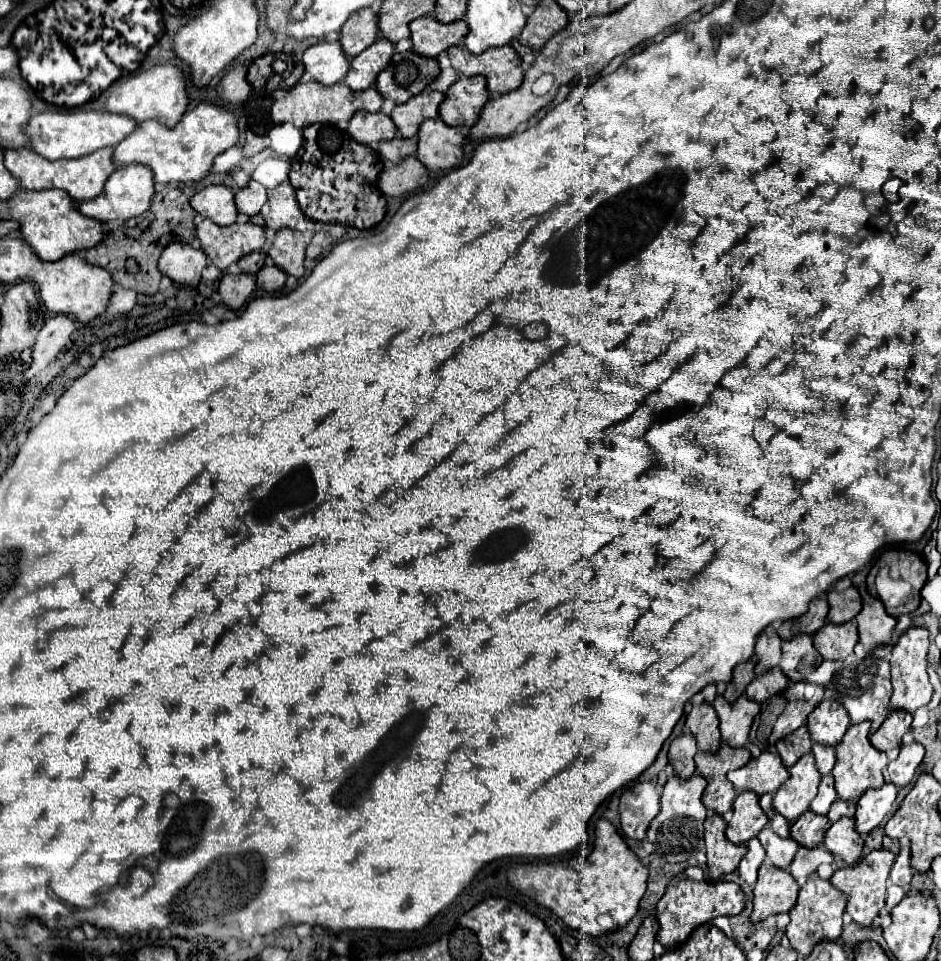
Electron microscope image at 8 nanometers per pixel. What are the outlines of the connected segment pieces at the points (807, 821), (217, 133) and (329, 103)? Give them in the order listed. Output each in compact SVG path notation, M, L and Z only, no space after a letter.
M812 810L804 812L804 816L800 816L792 828L790 828L790 836L800 844L800 846L808 846L814 848L818 844L824 842L824 834L830 828L830 820L826 816L818 816Z
M200 102L194 110L186 112L182 116L182 120L174 126L174 128L168 128L164 126L162 122L158 120L146 120L142 122L126 140L122 140L116 148L114 148L114 162L118 166L126 166L126 164L146 164L152 168L154 172L154 180L156 182L198 182L202 176L206 176L210 170L212 170L212 164L214 164L214 158L218 154L222 154L224 150L232 148L236 142L238 142L238 118L234 112L226 110L224 106L218 106L218 104L212 104L212 102Z
M300 82L296 84L282 100L276 100L272 106L272 120L276 124L282 122L292 122L296 128L304 128L310 126L314 122L330 122L330 124L338 124L338 122L348 122L350 116L358 110L364 112L378 112L382 108L382 94L376 88L366 88L362 92L354 92L350 90L344 82L332 84L332 86L324 86L320 82Z

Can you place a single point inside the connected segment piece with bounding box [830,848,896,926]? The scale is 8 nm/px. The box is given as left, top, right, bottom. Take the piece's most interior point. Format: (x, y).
(864, 883)

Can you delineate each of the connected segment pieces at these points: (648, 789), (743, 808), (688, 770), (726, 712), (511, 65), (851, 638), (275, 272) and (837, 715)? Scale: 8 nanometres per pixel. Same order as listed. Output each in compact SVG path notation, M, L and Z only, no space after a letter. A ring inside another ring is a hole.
M638 782L620 796L620 826L632 840L644 840L650 822L660 812L660 794L650 782Z
M742 792L734 800L734 816L726 828L726 838L734 844L746 844L768 824L768 816L760 808L758 800L760 796L754 792Z
M688 732L672 740L670 764L672 764L676 776L688 778L690 774L694 774L694 754L696 754L696 740Z
M718 694L712 706L720 718L722 740L730 746L744 746L748 742L754 716L760 712L760 704L748 696L740 696L736 702L728 702L722 694Z
M462 46L448 50L450 64L462 76L484 76L490 92L506 94L522 84L522 60L514 48L490 48L482 56L466 52Z
M854 622L844 624L824 624L814 636L814 648L824 656L824 660L848 658L858 642L858 632Z
M264 266L256 274L256 282L258 282L260 288L264 288L268 292L274 292L274 290L280 290L284 286L286 272L276 268L276 266Z
M822 700L808 716L806 722L814 742L824 746L836 746L850 726L846 708L836 700Z

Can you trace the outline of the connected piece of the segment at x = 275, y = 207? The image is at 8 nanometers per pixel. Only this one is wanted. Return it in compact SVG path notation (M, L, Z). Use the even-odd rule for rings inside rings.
M282 182L270 192L268 202L262 208L262 214L264 214L266 226L272 230L292 228L304 234L314 232L314 222L308 216L304 216L304 212L298 208L294 188L290 182Z

